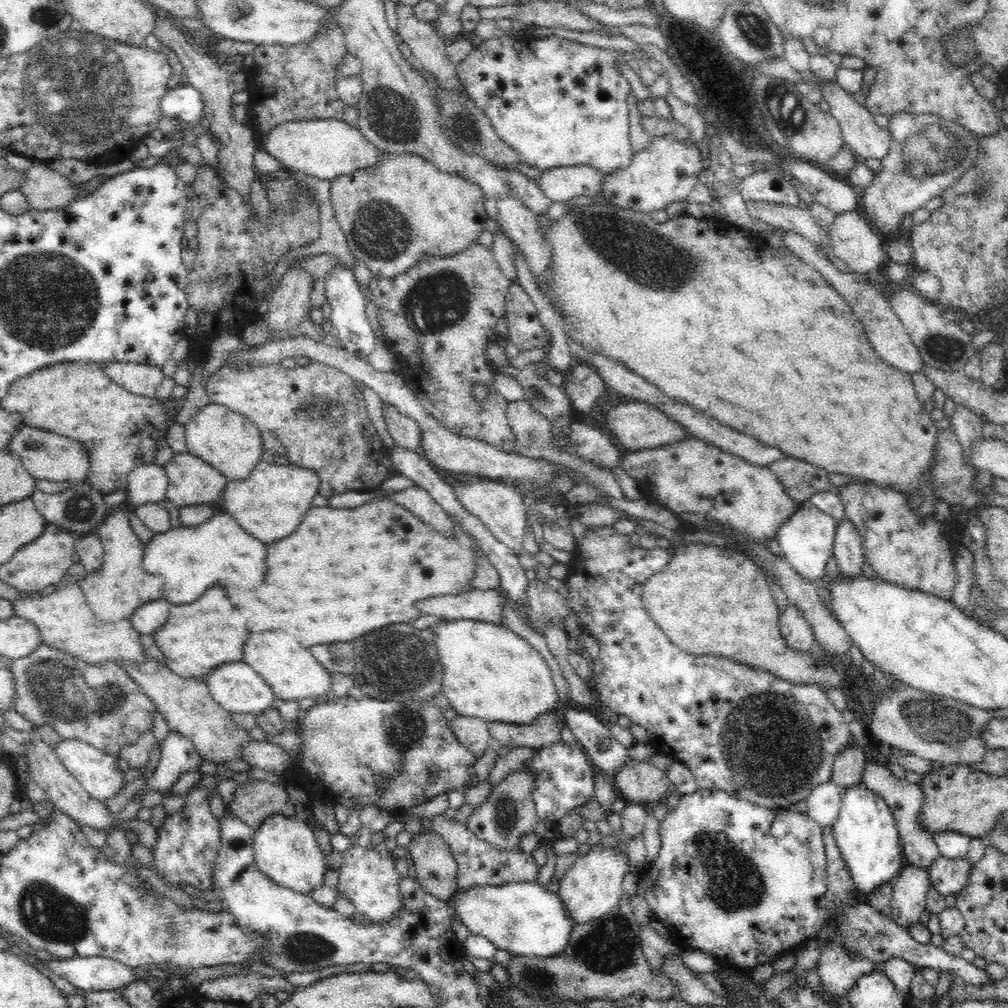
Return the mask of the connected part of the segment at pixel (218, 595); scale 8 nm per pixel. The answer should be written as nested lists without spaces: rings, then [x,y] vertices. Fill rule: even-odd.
[[[210,588],[190,604],[170,605],[167,623],[152,633],[156,646],[164,656],[164,665],[178,676],[184,678],[203,679],[210,675],[216,667],[243,661],[242,646],[246,642],[246,628],[244,626],[226,626],[230,624],[228,616],[234,610],[232,604],[226,602],[222,588]],[[230,630],[244,630],[244,632],[230,632]]]

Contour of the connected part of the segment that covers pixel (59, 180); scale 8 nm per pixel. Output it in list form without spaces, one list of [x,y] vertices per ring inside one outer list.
[[[33,161],[27,171],[27,180],[17,188],[36,211],[56,210],[82,198],[80,184],[73,184],[48,167],[48,162]]]

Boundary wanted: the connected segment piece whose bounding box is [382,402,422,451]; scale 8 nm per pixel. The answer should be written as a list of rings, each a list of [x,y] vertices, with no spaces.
[[[384,402],[382,416],[395,444],[406,450],[419,451],[422,435],[419,424],[413,418],[398,412],[390,403]]]

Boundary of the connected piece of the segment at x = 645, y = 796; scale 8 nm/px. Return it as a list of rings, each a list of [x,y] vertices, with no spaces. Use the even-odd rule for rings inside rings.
[[[630,757],[610,781],[626,800],[630,798],[630,802],[640,803],[662,800],[668,788],[674,786],[670,779],[670,774],[660,768]]]

